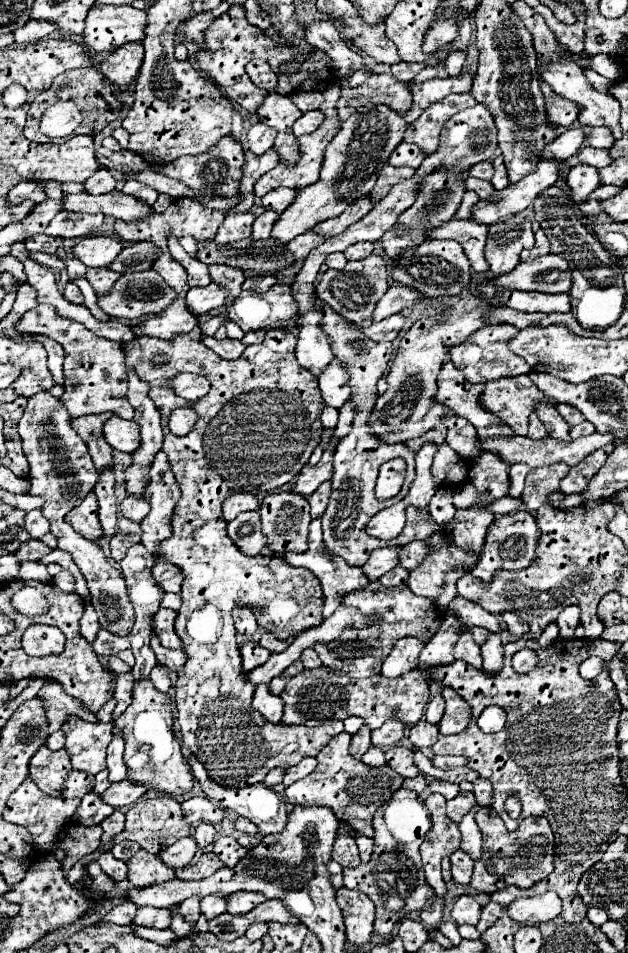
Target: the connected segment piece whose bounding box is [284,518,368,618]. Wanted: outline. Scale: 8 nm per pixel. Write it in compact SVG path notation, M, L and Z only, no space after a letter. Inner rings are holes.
M320 518L312 520L310 524L310 534L308 534L308 550L304 554L296 554L296 552L286 552L284 554L284 560L290 564L290 566L300 566L300 568L308 568L310 572L316 574L316 578L320 580L322 584L322 590L324 590L324 610L322 610L322 618L328 618L330 614L334 614L334 610L338 608L338 600L340 596L344 596L346 592L354 592L358 588L364 588L368 584L364 572L360 568L354 568L354 566L348 566L346 560L342 560L340 556L334 556L326 550L326 544L322 540L322 522Z

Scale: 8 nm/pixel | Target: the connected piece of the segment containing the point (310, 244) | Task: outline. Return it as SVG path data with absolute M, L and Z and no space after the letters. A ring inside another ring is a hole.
M308 230L308 232L296 236L294 240L290 240L290 242L286 244L286 254L290 254L294 262L304 260L304 258L310 254L312 248L316 248L318 244L322 244L322 240L324 240L324 238L318 238L312 230Z

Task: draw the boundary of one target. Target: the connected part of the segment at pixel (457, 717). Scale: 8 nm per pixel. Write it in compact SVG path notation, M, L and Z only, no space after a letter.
M442 688L442 698L446 700L446 712L438 722L440 734L460 734L470 720L470 706L452 690Z

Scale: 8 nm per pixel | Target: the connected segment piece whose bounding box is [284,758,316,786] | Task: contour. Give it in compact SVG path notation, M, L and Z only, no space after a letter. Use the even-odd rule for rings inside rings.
M304 758L300 764L292 766L286 770L286 776L284 776L284 786L290 786L298 780L302 780L304 776L308 776L312 770L316 768L316 758Z

